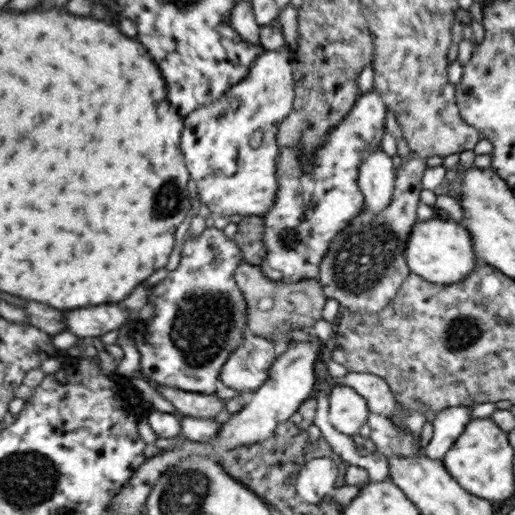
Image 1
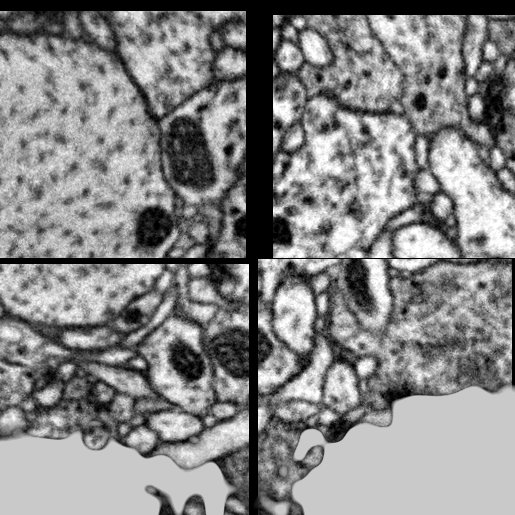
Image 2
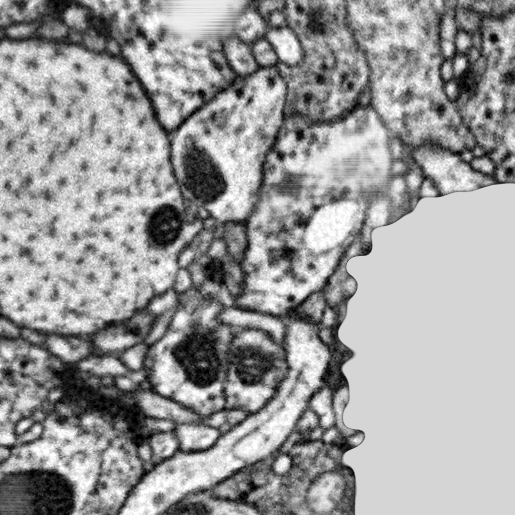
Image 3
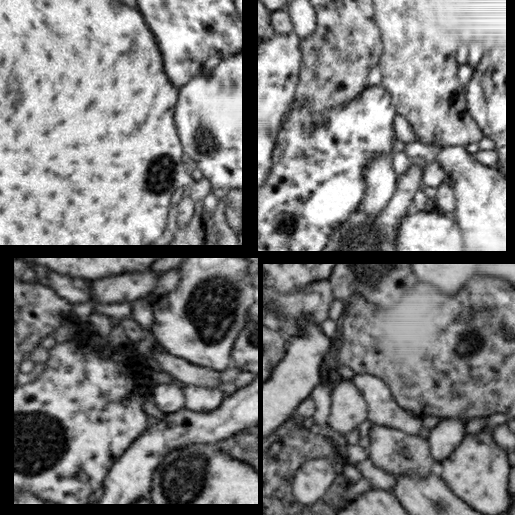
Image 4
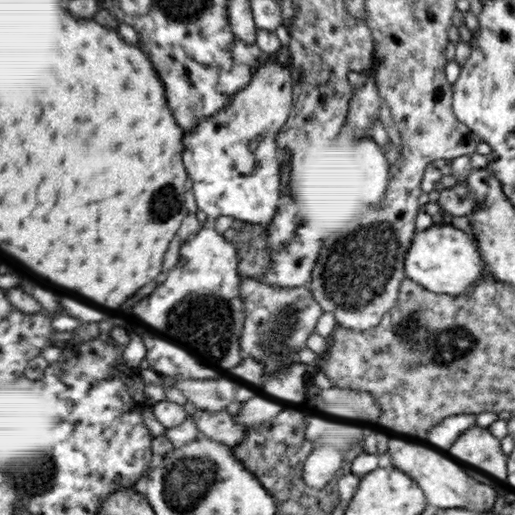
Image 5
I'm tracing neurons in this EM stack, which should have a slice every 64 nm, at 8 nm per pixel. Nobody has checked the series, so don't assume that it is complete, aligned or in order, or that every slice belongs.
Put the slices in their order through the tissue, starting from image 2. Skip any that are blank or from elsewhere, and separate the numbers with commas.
2, 3, 4, 1, 5

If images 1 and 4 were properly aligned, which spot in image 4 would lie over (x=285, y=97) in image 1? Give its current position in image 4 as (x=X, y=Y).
(x=292, y=82)

